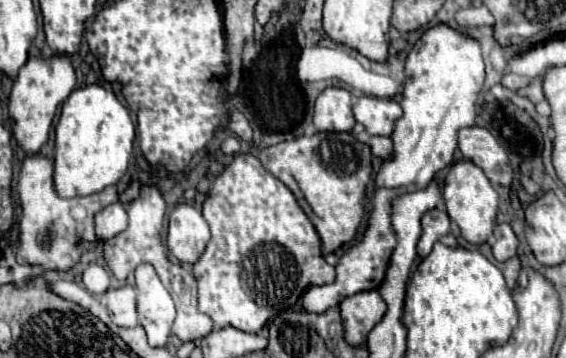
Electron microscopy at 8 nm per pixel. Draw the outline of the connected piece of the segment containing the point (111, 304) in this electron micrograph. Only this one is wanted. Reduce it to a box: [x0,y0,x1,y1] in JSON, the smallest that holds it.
[105,287,137,327]

